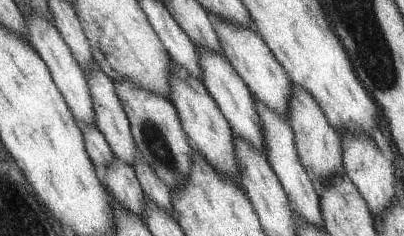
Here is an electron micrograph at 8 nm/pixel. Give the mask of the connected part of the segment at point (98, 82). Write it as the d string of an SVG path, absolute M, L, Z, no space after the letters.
M96 63L85 72L85 79L92 99L95 126L108 141L113 156L133 166L138 152L128 117L116 96L114 80Z

